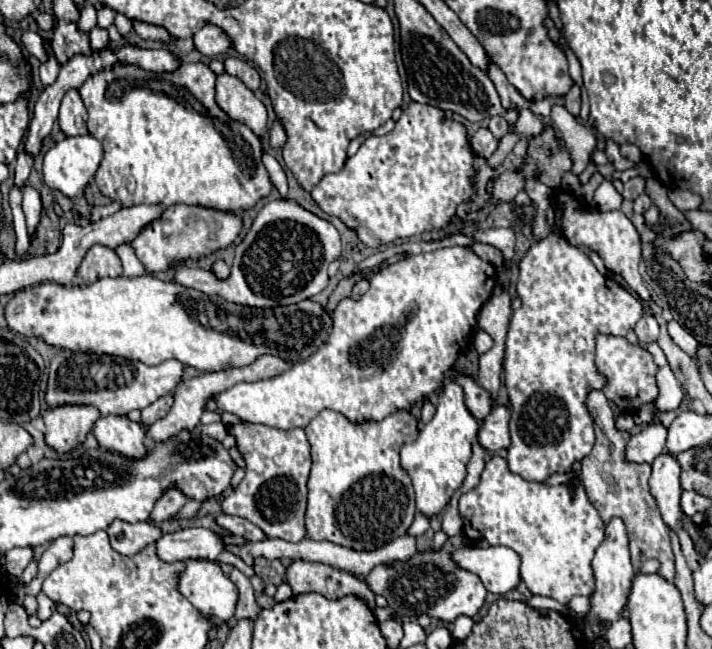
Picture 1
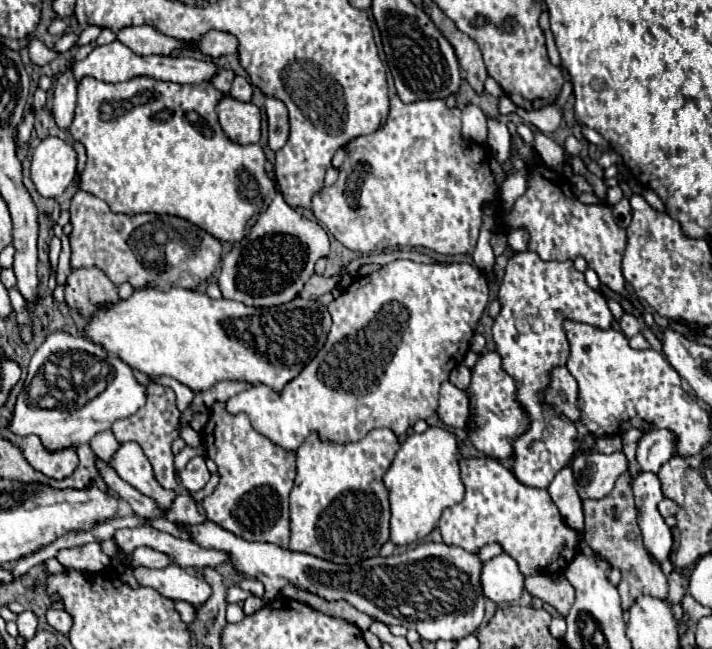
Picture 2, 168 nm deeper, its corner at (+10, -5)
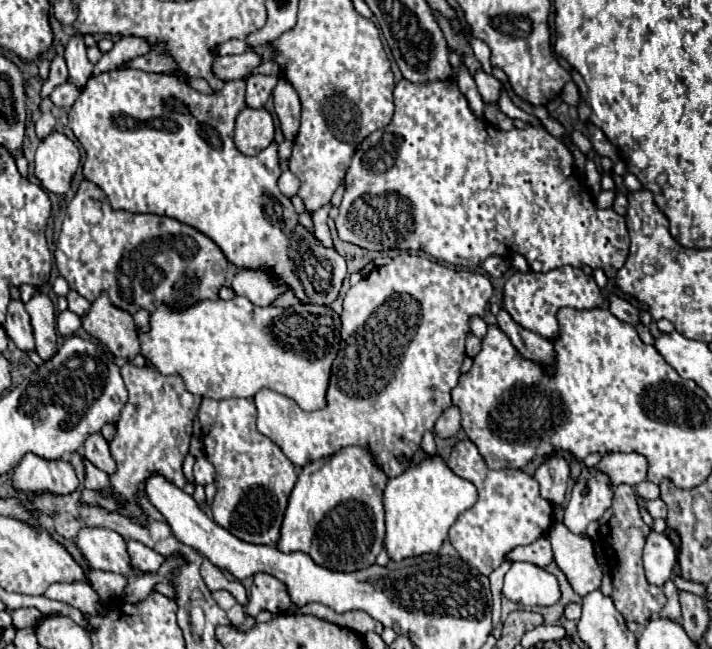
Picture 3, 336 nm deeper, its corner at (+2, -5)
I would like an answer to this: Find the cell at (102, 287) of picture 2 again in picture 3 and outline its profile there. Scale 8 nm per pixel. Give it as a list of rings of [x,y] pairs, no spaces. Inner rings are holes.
[[[100,295],[94,303],[90,313],[84,315],[82,327],[98,341],[108,345],[108,349],[126,361],[132,361],[140,353],[138,331],[134,325],[132,315],[112,307],[106,295]]]

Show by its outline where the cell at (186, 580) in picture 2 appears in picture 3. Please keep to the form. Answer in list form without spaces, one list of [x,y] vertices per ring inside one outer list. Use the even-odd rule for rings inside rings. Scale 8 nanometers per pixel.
[[[86,527],[78,531],[76,543],[94,569],[122,573],[122,575],[130,573],[140,575],[138,571],[132,571],[132,567],[128,567],[126,541],[122,535],[116,535],[116,531],[102,527],[92,527],[92,529]]]

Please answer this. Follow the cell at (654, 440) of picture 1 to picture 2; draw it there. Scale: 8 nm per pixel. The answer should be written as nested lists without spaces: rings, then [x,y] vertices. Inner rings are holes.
[[[622,451],[602,455],[592,453],[572,461],[576,489],[582,499],[600,499],[608,495],[616,479],[628,471],[628,459]]]

